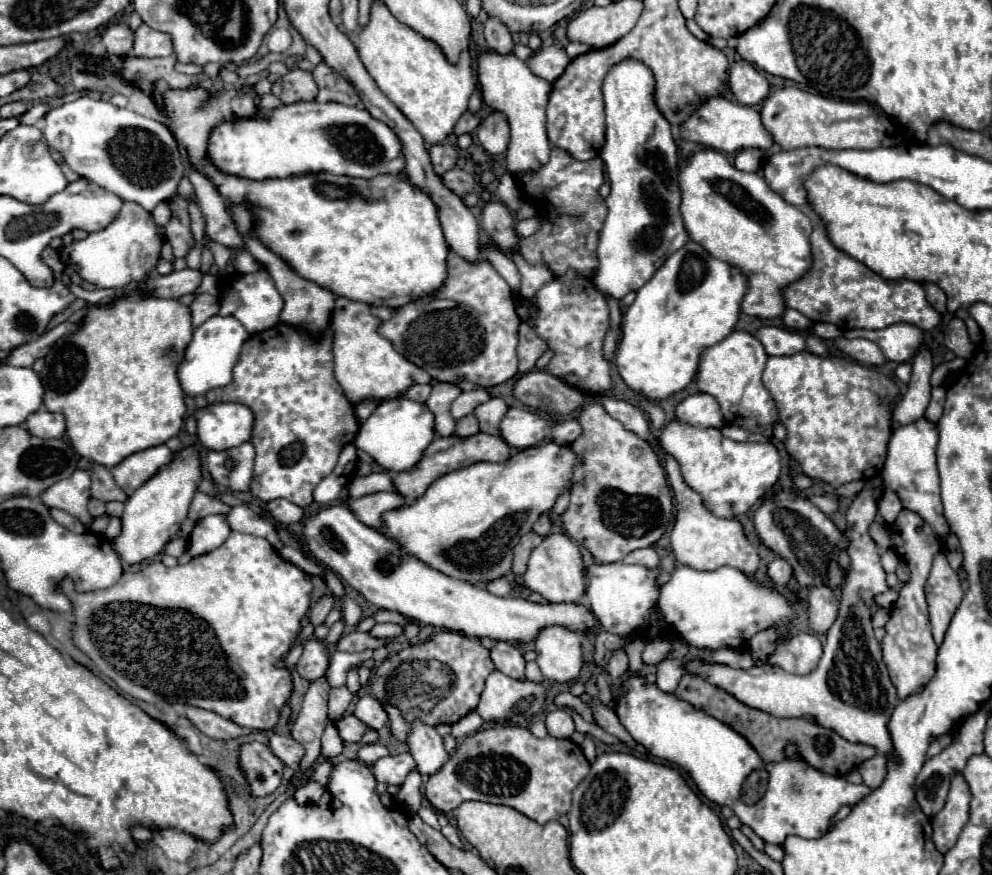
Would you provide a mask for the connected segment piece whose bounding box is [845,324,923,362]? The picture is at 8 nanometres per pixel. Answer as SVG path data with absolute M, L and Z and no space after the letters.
M893 324L883 330L847 330L845 336L877 342L885 358L893 362L911 362L923 340L921 330L913 324Z

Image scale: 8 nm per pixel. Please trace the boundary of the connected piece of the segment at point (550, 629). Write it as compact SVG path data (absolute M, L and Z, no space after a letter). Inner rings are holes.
M547 626L535 638L537 664L547 680L571 682L583 666L583 632L565 626Z

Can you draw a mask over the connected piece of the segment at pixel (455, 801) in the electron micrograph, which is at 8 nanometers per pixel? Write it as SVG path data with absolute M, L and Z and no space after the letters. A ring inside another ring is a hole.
M501 726L467 736L451 754L449 762L429 778L425 794L433 808L441 812L451 812L467 800L483 800L511 806L535 822L545 824L569 812L571 792L587 772L589 762L575 742L553 736L537 738L527 728Z

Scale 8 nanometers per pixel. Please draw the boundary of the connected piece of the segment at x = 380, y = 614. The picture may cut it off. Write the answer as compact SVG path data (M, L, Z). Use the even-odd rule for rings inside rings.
M385 609L378 610L373 615L373 619L376 621L376 623L393 622L396 624L403 624L404 626L411 624L411 620L406 618L405 616L397 612L393 612Z

